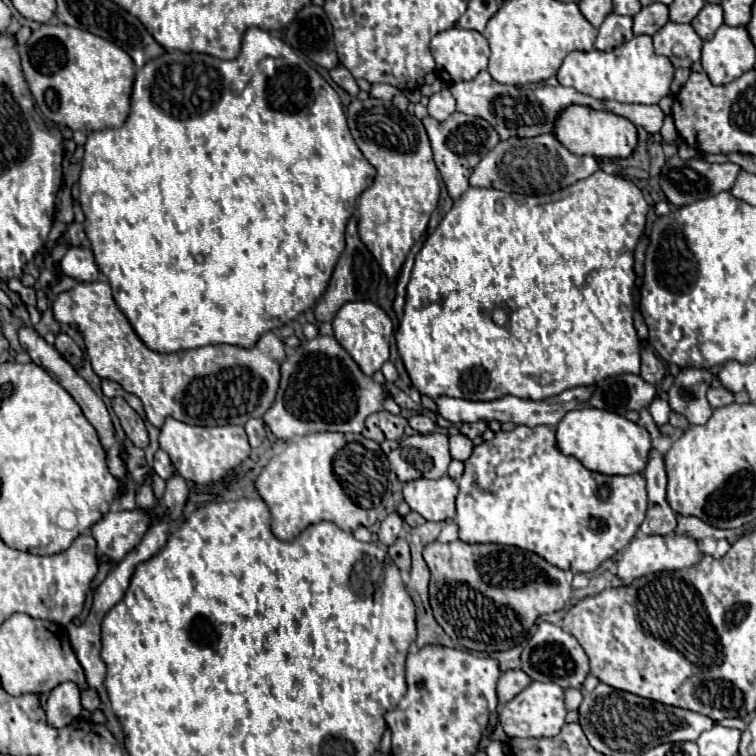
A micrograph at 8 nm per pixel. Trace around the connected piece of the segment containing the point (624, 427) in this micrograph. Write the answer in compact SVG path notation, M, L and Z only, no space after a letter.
M583 407L569 411L555 427L555 441L561 453L573 455L589 471L599 471L605 475L629 475L641 473L645 469L645 459L651 449L649 433L631 423L629 419L595 407Z

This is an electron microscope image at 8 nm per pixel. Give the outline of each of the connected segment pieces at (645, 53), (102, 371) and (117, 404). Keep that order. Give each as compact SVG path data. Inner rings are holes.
M637 35L631 41L615 47L613 51L573 51L569 53L559 71L557 81L563 87L573 87L583 95L591 95L599 101L619 101L619 103L659 103L669 95L669 85L673 81L673 65L663 55L653 51L649 35Z
M105 281L77 283L71 291L61 293L55 299L53 313L59 323L67 323L67 325L77 323L79 325L93 371L103 379L117 381L125 391L137 395L143 401L149 423L155 427L161 427L165 417L175 417L183 423L203 425L203 427L245 425L253 417L261 419L275 401L279 381L281 381L279 367L287 355L285 355L285 343L273 331L265 333L253 349L243 349L237 345L209 345L209 347L177 351L177 353L157 353L157 351L151 351L137 337L129 319L117 307L113 295L111 295L111 287Z
M113 397L111 399L111 407L115 411L115 415L119 417L119 423L125 431L125 435L141 449L145 449L149 445L149 435L145 429L145 421L141 419L141 415L137 411L133 411L129 407L129 403L123 397Z

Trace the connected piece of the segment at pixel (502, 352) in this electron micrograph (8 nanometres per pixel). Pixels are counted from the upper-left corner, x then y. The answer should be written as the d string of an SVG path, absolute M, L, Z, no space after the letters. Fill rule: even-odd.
M595 171L591 177L587 179L581 179L577 181L575 185L569 185L565 191L557 191L555 193L545 195L522 195L518 193L505 193L505 191L497 191L497 189L479 189L479 187L469 187L451 207L451 211L443 217L443 221L437 225L437 229L427 237L425 245L421 247L421 251L415 255L415 265L413 265L413 271L411 271L411 279L409 279L409 285L407 285L407 295L405 295L405 307L403 307L403 317L401 317L401 323L395 331L395 339L397 339L397 349L399 349L399 355L405 363L405 369L411 377L411 383L413 387L431 397L433 401L447 395L447 397L461 397L461 399L471 399L471 401L491 401L491 399L499 399L499 397L505 397L505 395L515 395L515 397L521 397L521 399L533 399L533 401L539 401L539 399L547 399L547 397L553 397L553 395L559 395L561 391L569 389L569 387L579 387L579 385L589 385L589 383L599 383L607 377L613 377L613 375L621 375L621 373L639 373L639 349L641 349L641 341L637 337L637 331L633 327L633 285L635 285L635 271L633 271L633 249L637 247L637 243L641 236L644 234L646 225L646 217L649 211L649 205L645 203L641 191L629 181L629 179L623 179L619 175L613 175L613 173L605 173L605 171Z

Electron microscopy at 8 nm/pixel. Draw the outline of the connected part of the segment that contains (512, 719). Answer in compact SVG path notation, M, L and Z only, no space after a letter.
M533 681L527 689L515 695L499 713L499 721L507 737L553 737L565 725L565 701L563 689L555 683L537 683Z

